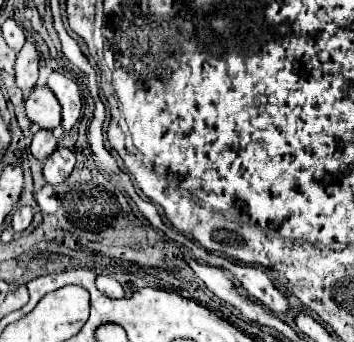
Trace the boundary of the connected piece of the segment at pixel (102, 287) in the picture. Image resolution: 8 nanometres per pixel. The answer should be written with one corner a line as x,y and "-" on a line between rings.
99,275
97,277
97,289
101,293
105,293
107,297
115,297
115,299
123,297
123,287
113,277
107,275

